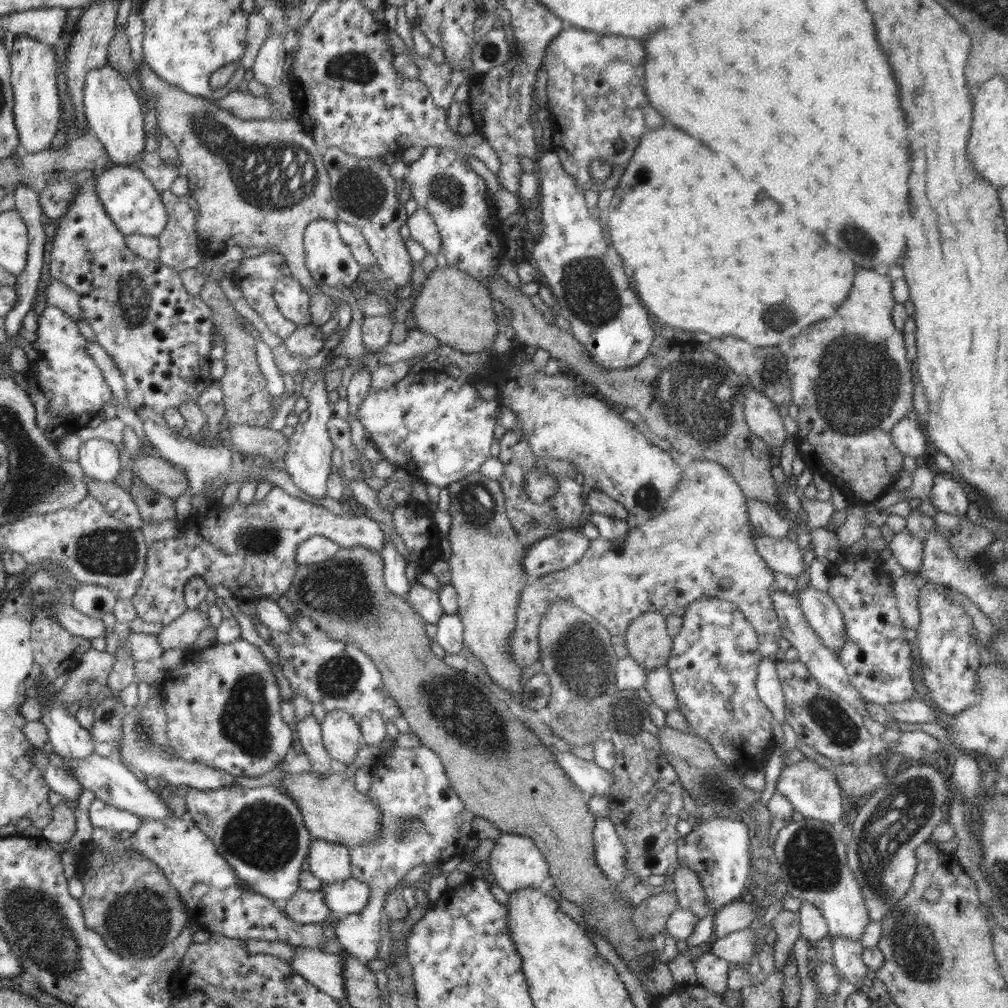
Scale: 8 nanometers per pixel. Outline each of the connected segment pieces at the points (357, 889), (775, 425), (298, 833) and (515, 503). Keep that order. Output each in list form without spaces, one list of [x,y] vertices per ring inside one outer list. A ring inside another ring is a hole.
[[[348,878],[342,883],[323,882],[321,885],[319,890],[324,893],[328,909],[338,913],[338,916],[362,912],[372,896],[368,885],[354,878]]]
[[[754,388],[748,389],[744,397],[744,416],[750,431],[769,447],[776,446],[781,450],[787,432],[777,407],[764,393]]]
[[[232,784],[214,790],[189,787],[186,794],[189,816],[196,827],[208,836],[216,851],[232,866],[236,877],[256,893],[279,904],[290,900],[300,890],[298,879],[304,860],[308,858],[312,834],[304,825],[297,804],[281,788],[281,785],[246,788]]]
[[[507,431],[502,439],[499,440],[500,453],[498,458],[503,464],[503,475],[500,478],[499,484],[505,497],[506,514],[512,523],[513,529],[527,546],[541,538],[560,532],[562,528],[580,528],[586,522],[588,508],[585,504],[585,488],[576,482],[578,472],[575,466],[570,471],[567,464],[562,463],[560,460],[547,459],[542,461],[532,452],[531,446],[529,446],[523,436],[522,432]],[[541,464],[548,470],[558,470],[552,471],[551,476],[555,476],[560,481],[560,490],[558,490],[558,495],[550,503],[532,502],[526,496],[526,492],[524,492],[527,472],[531,468],[537,468]]]

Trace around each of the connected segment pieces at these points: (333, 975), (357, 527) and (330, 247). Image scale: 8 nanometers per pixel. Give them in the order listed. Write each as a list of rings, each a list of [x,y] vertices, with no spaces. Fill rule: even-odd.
[[[297,946],[289,964],[296,973],[338,1001],[347,1000],[344,986],[344,959],[341,950],[327,953],[319,948]]]
[[[273,487],[270,493],[260,500],[245,506],[236,500],[230,507],[218,505],[217,501],[208,500],[202,512],[190,514],[186,520],[180,521],[178,534],[174,538],[157,540],[147,550],[145,571],[138,585],[135,595],[131,598],[136,607],[137,616],[146,622],[162,623],[164,627],[184,614],[187,609],[184,601],[184,586],[190,578],[200,576],[206,584],[213,588],[216,584],[224,584],[238,601],[267,598],[271,594],[284,595],[289,589],[292,577],[297,569],[295,556],[297,550],[305,540],[311,536],[325,536],[341,548],[351,546],[365,546],[370,550],[380,552],[385,546],[385,536],[380,525],[367,516],[356,517],[353,514],[336,515],[328,509],[303,502],[292,497],[283,489]]]
[[[326,219],[312,220],[303,234],[305,265],[314,282],[327,284],[332,288],[349,288],[357,281],[362,272],[361,264],[354,258],[349,246],[341,239],[337,224]]]

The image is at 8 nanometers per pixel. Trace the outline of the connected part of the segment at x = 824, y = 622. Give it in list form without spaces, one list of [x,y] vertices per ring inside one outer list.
[[[812,586],[796,589],[793,594],[816,636],[820,637],[830,650],[838,652],[848,638],[843,612],[840,612],[833,598],[827,592],[819,591]]]

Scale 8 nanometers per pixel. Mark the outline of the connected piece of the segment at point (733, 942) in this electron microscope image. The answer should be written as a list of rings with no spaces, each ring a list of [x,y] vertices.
[[[750,929],[736,931],[723,937],[713,938],[709,951],[720,958],[726,958],[729,964],[747,964],[754,956],[756,933]]]

